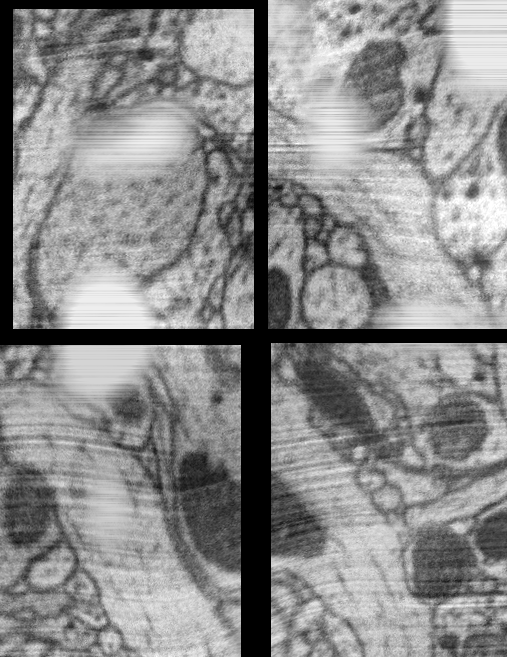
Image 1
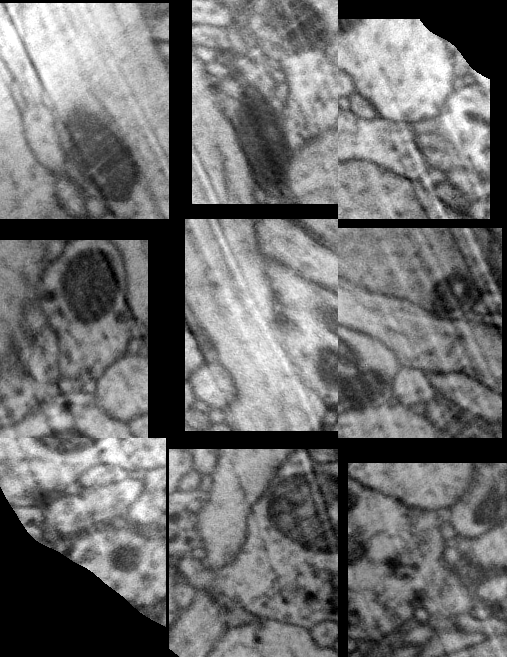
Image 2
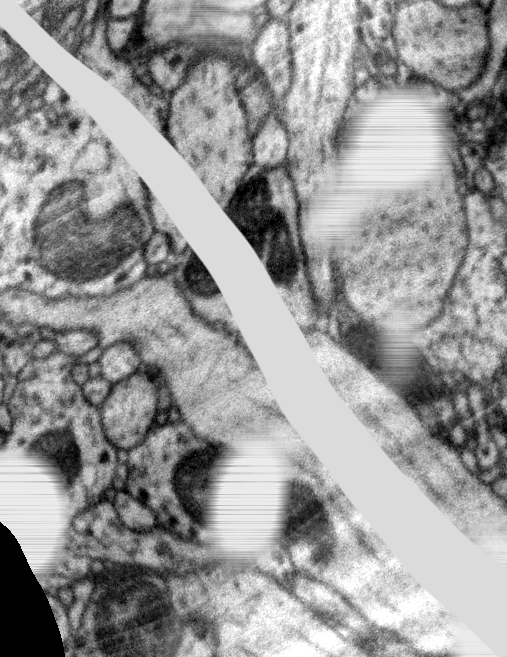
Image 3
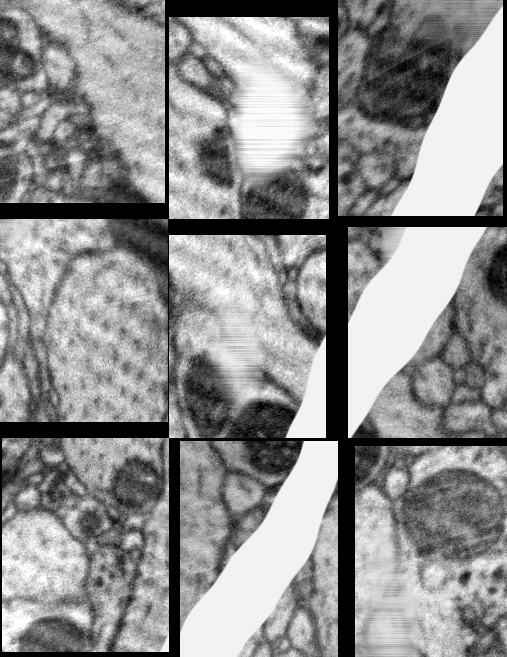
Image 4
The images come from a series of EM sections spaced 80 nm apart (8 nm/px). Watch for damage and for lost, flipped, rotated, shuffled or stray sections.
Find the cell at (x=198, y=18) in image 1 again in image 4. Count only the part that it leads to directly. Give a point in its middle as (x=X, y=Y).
(x=31, y=557)

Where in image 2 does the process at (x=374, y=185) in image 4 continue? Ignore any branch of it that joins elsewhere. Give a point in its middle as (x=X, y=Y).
(x=43, y=360)

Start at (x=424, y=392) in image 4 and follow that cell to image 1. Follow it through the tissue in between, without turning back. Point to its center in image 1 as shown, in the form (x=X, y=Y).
(x=345, y=247)

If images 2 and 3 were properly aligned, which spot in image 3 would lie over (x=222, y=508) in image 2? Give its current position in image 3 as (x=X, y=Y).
(x=32, y=316)

